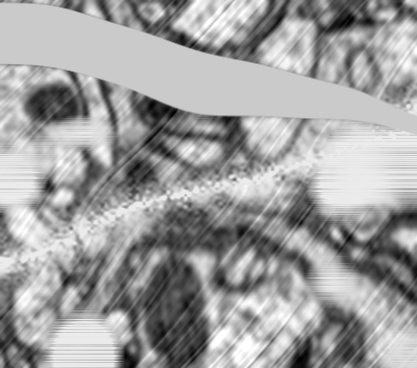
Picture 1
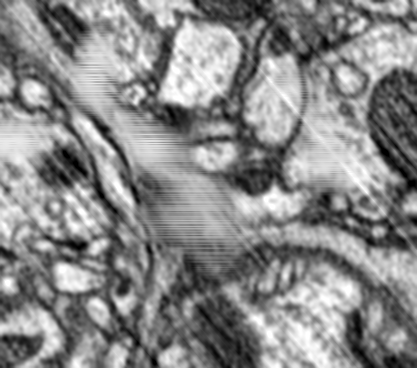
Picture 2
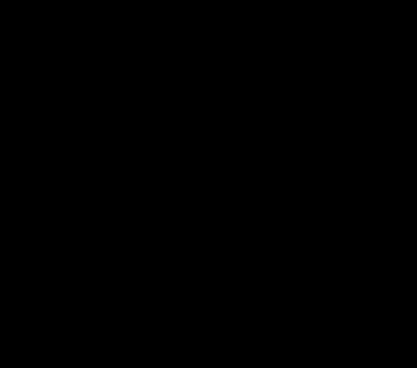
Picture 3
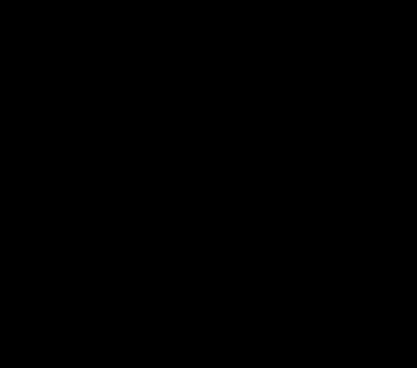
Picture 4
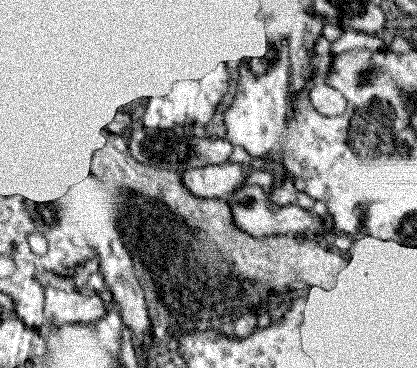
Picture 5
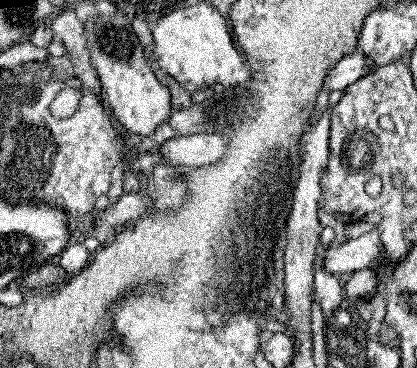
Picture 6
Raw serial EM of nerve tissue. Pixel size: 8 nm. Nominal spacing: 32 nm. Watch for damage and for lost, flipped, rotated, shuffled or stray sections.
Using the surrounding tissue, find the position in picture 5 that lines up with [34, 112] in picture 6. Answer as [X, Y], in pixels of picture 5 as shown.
[361, 101]

